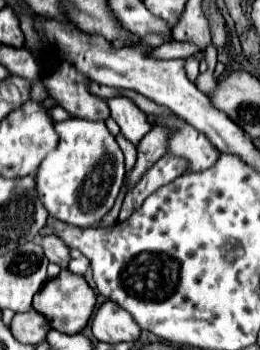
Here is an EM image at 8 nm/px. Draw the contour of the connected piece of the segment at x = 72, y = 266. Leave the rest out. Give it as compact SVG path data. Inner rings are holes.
M71 249L71 261L69 261L69 271L75 275L85 275L85 271L89 269L89 259L79 251L79 249Z

